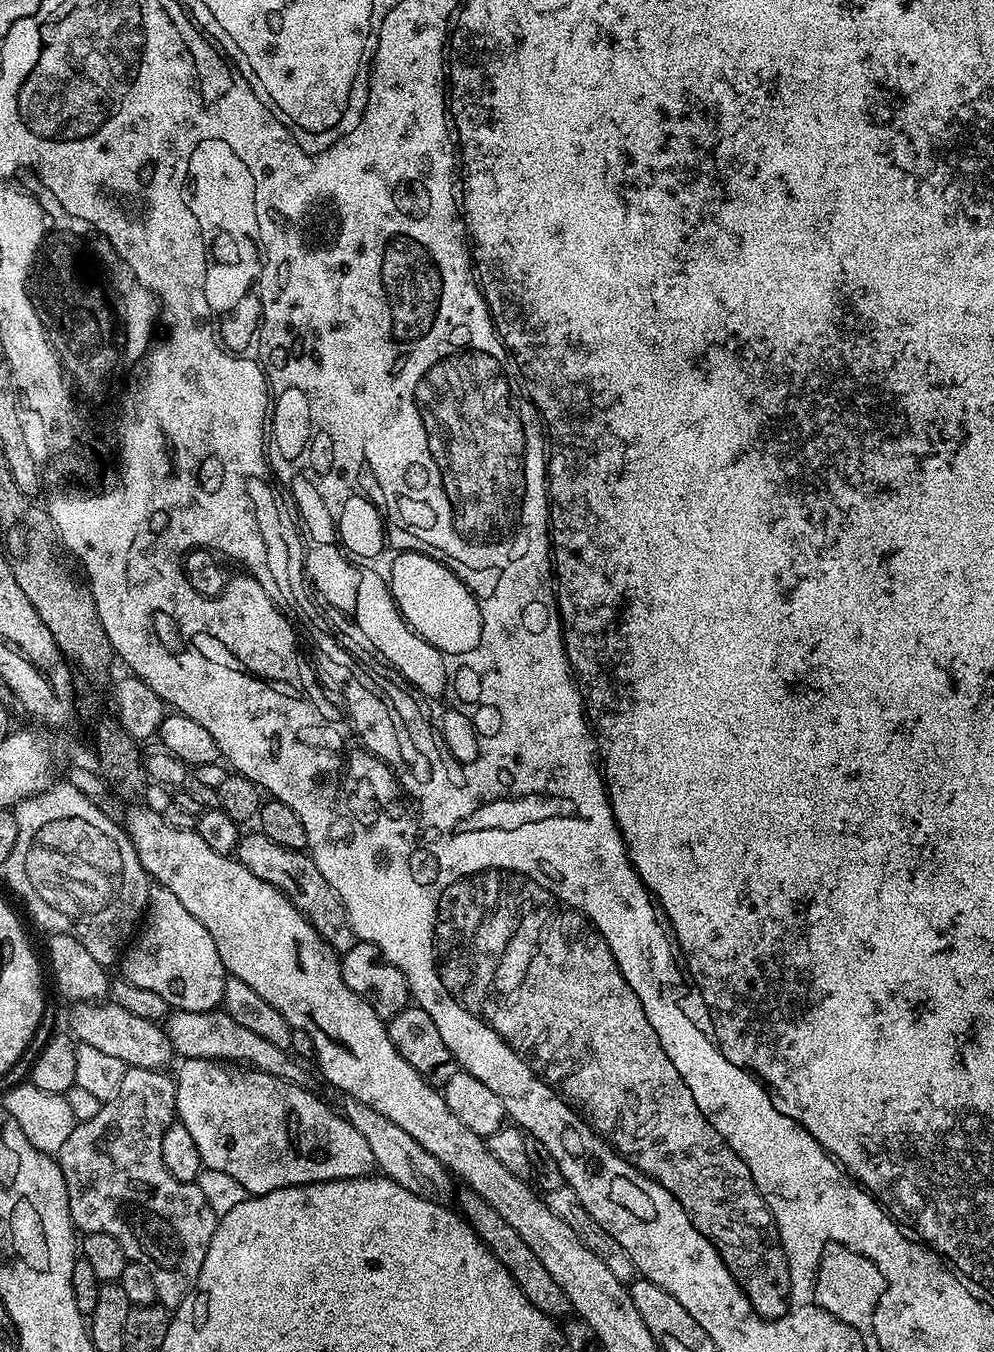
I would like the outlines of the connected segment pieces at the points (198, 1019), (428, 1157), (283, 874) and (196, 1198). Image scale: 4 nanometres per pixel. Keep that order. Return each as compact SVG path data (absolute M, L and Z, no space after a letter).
M222 1008L204 1012L175 1009L165 1019L164 1029L173 1051L183 1059L235 1062L249 1066L255 1071L283 1078L284 1068L288 1068L294 1058L285 1049L271 1045L266 1038L261 1038L247 1030L246 1026L234 1022Z
M344 1096L341 1101L341 1104L338 1104L339 1111L344 1119L350 1122L350 1126L354 1126L354 1130L358 1130L362 1138L366 1138L366 1143L370 1146L370 1154L374 1154L376 1168L383 1175L398 1182L398 1186L410 1190L410 1194L424 1196L435 1204L448 1206L453 1203L454 1177L442 1162L438 1162L438 1158L434 1158L434 1154L426 1150L426 1146L418 1146L418 1142L414 1142L414 1138L410 1138L410 1134L406 1134L402 1126L394 1126L394 1122L386 1118L386 1114L378 1114L378 1110L370 1110L366 1102L358 1102L358 1098L353 1096Z
M253 830L245 831L241 835L234 856L242 866L246 866L246 870L250 870L250 874L262 878L262 882L270 882L270 886L277 888L301 912L304 919L310 921L318 935L335 952L346 953L357 944L356 935L338 894L332 889L330 882L322 878L322 870L318 870L307 851L278 846L274 838L266 838L264 832Z
M128 1068L115 1098L101 1103L94 1118L79 1121L58 1153L72 1227L80 1234L101 1232L115 1238L131 1263L146 1266L150 1278L154 1278L158 1303L169 1310L176 1309L198 1282L218 1219L210 1202L202 1198L200 1187L194 1182L178 1182L178 1178L166 1170L166 1162L162 1162L162 1136L176 1119L175 1079L164 1070Z

